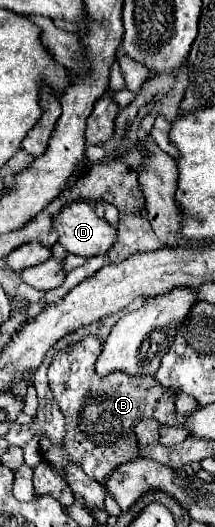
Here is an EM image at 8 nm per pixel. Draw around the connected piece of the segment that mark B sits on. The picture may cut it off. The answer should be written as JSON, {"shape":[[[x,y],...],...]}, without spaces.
{"shape":[[[86,337],[54,355],[48,379],[54,399],[66,417],[66,437],[60,445],[48,441],[48,437],[40,439],[40,453],[46,463],[64,471],[72,461],[94,481],[106,479],[118,465],[136,459],[138,445],[134,427],[140,419],[156,419],[160,425],[178,425],[178,415],[174,413],[174,391],[162,387],[148,375],[128,377],[118,371],[100,379],[94,371],[100,349],[102,345],[96,337]]]}

